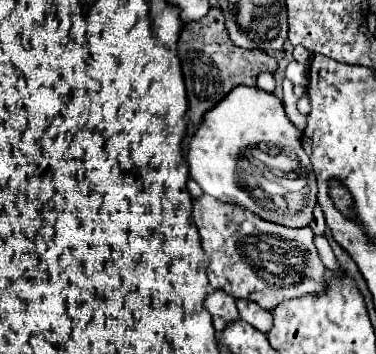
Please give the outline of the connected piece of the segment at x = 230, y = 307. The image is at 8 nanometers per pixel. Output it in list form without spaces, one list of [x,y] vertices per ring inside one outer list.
[[[212,292],[206,298],[206,310],[212,314],[212,324],[216,332],[222,332],[226,324],[238,320],[238,310],[236,310],[236,300],[228,296],[226,292]]]

